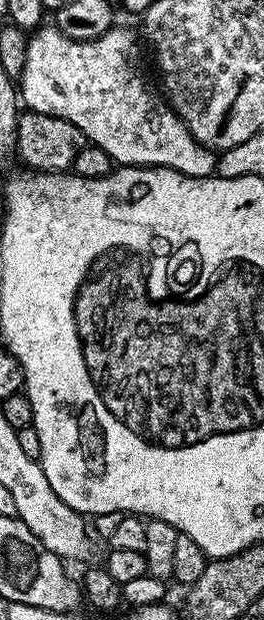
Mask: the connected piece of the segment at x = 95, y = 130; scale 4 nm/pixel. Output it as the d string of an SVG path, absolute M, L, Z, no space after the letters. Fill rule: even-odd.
M40 27L30 34L25 51L25 67L17 79L17 93L30 112L44 113L73 123L90 144L108 153L116 166L156 165L190 177L209 177L216 172L217 157L199 144L170 104L147 86L139 74L140 38L131 29L113 27L92 41L69 39L60 29Z

